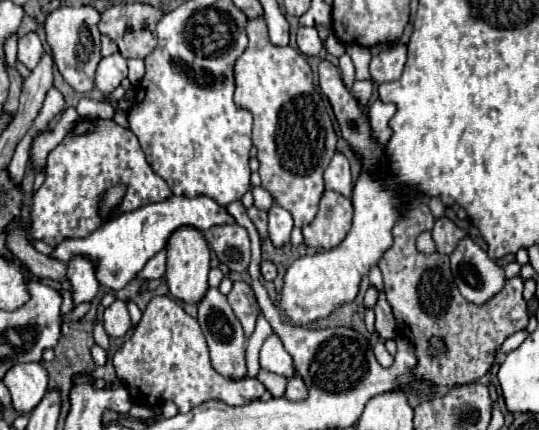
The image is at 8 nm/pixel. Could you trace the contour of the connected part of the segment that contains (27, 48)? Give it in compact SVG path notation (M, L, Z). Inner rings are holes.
M28 32L28 34L18 38L18 60L28 70L34 70L34 66L42 58L42 54L44 54L44 48L42 48L42 42L40 42L36 32Z

